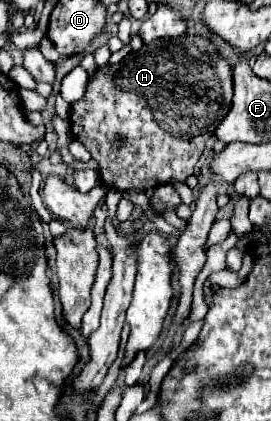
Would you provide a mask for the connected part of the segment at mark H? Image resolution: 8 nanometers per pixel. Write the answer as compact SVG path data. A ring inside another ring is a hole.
M185 34L185 36L179 36L179 38L161 38L161 40L153 40L151 44L143 44L143 48L139 52L129 52L121 60L119 66L105 66L105 68L97 70L97 76L93 80L89 80L89 88L87 88L85 98L71 106L71 132L81 144L87 146L87 150L93 154L93 158L101 164L101 180L103 180L103 184L107 184L107 186L111 186L115 190L129 190L129 188L147 190L147 188L167 184L171 180L185 182L193 174L199 156L203 154L205 142L213 136L219 122L231 110L231 102L233 102L233 70L227 64L227 60L217 52L215 44L207 36Z

